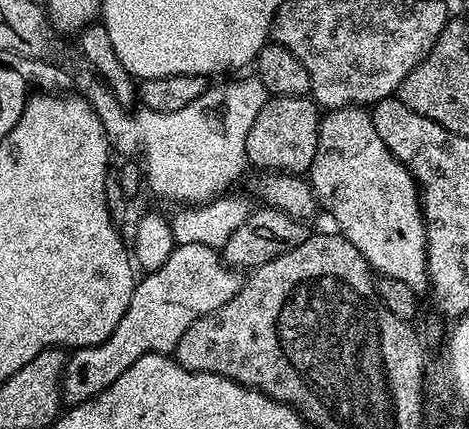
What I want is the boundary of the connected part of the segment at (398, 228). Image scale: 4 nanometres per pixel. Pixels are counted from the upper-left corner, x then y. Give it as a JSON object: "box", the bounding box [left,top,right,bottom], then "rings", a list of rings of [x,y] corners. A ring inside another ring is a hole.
{"box":[308,106,430,296],"rings":[[[341,106],[335,110],[326,110],[321,115],[318,124],[318,151],[310,165],[308,181],[310,187],[314,189],[317,205],[321,209],[323,206],[334,217],[335,224],[339,226],[335,227],[340,231],[343,238],[347,238],[358,249],[360,256],[364,256],[364,260],[370,265],[371,271],[377,272],[384,278],[404,280],[404,284],[408,284],[408,288],[412,288],[412,292],[419,296],[425,295],[429,291],[430,273],[428,272],[428,252],[426,251],[426,220],[422,213],[422,199],[418,184],[410,175],[408,167],[393,154],[388,148],[388,144],[384,144],[384,140],[380,140],[380,132],[376,132],[376,128],[372,124],[369,109],[360,106]]]}

